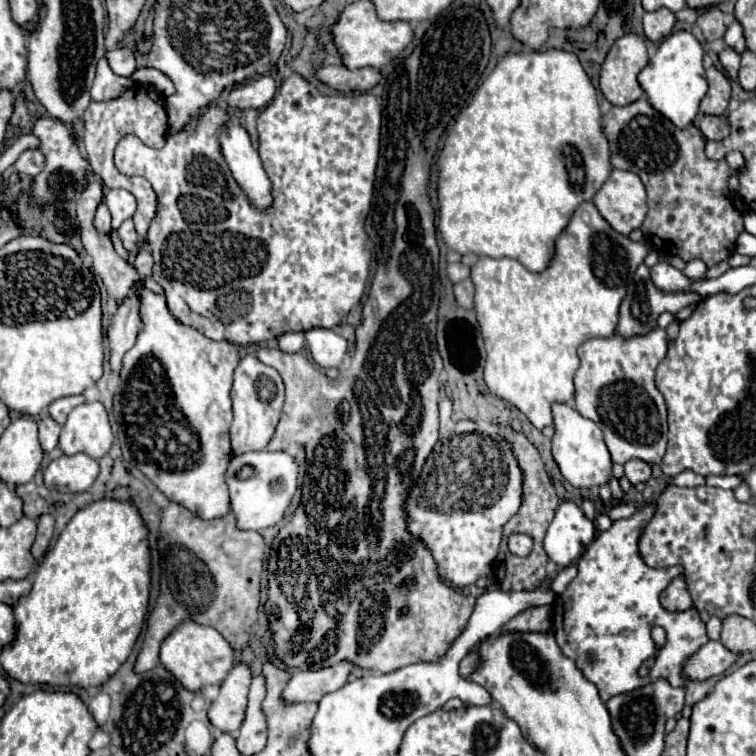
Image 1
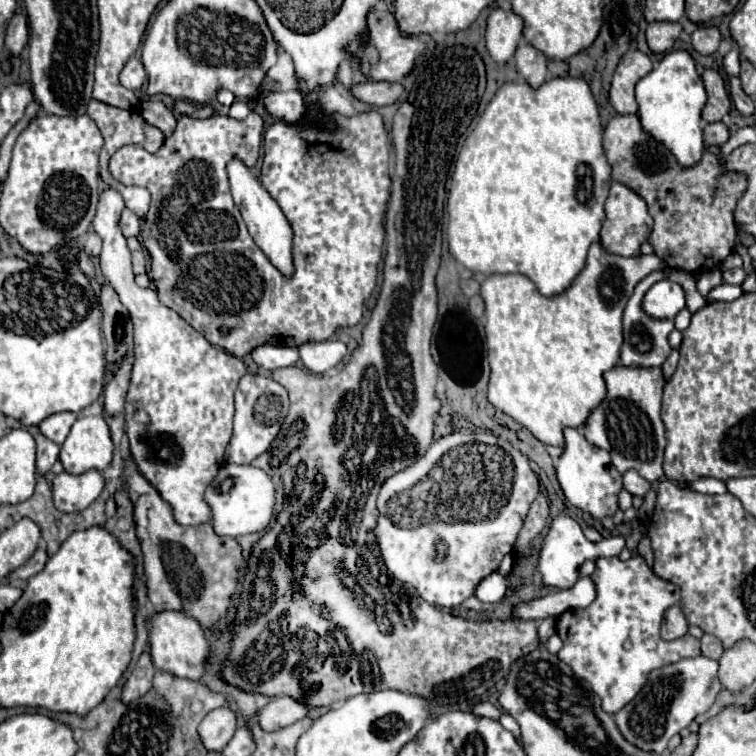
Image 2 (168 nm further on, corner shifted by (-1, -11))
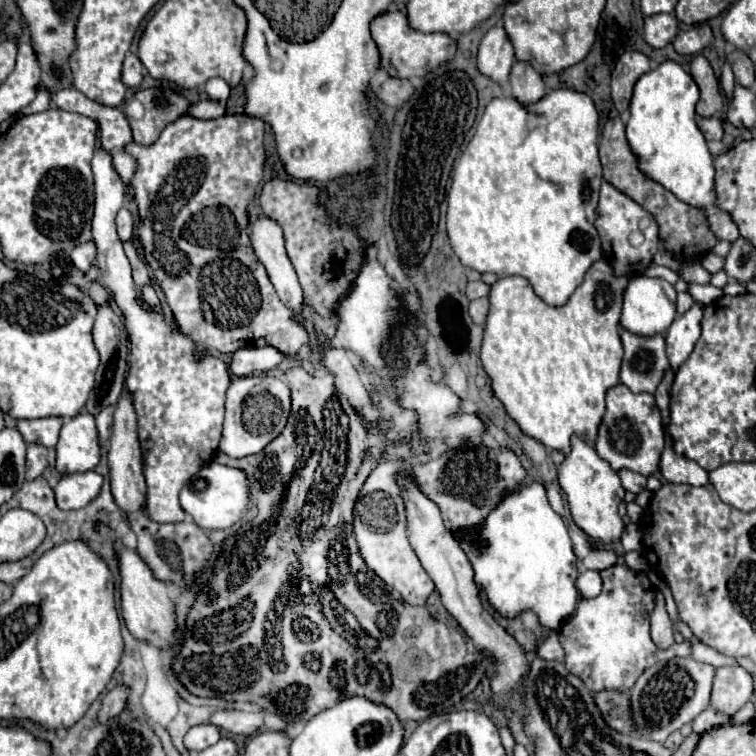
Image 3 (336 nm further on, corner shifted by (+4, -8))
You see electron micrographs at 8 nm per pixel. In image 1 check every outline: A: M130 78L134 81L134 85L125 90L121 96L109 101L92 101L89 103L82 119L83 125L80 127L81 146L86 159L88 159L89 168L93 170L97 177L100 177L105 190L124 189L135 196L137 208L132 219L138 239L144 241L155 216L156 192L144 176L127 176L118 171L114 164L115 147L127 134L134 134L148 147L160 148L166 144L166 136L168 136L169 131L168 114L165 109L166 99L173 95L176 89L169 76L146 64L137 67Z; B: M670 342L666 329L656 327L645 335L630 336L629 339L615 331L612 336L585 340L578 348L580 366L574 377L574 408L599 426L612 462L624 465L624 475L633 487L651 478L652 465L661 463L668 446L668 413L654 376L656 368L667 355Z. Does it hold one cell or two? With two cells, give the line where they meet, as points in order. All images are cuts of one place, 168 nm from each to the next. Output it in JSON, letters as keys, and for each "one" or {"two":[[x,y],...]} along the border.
{"A":{"two":[[134,83],[150,85],[165,99]]},"B":{"two":[[623,464],[627,460],[636,457],[643,459],[651,465]]}}

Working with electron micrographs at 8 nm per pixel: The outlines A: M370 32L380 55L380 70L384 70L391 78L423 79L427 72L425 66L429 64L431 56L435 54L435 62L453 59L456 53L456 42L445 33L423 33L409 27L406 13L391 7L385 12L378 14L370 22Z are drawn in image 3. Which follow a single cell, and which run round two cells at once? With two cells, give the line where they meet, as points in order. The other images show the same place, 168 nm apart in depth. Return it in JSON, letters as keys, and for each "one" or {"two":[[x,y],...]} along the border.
{"A":"one"}

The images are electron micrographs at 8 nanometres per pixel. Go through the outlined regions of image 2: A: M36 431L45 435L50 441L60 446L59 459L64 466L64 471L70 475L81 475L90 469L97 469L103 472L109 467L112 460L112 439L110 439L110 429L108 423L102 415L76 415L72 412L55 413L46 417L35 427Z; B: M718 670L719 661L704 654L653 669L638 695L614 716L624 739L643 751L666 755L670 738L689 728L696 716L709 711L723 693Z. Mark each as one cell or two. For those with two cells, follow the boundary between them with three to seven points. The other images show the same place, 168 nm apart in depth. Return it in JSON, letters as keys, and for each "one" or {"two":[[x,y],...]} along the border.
{"A":{"two":[[78,417],[69,428],[61,446]]},"B":"one"}

